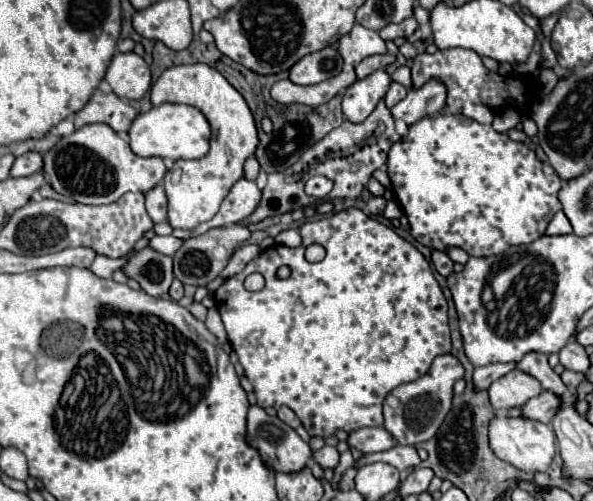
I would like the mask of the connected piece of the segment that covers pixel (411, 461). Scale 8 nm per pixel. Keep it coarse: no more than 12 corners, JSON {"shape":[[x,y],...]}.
{"shape":[[414,446],[366,454],[356,466],[384,462],[398,470],[420,466]]}

